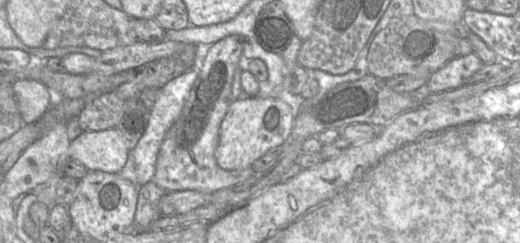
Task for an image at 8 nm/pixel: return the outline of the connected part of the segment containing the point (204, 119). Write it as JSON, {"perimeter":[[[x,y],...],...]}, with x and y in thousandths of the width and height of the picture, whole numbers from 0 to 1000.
{"perimeter":[[[444,144],[408,185],[373,185],[377,218],[369,280],[375,280],[379,321],[348,469],[317,556],[304,630],[298,716],[290,737],[319,790],[375,782],[410,794],[454,765],[490,712],[483,687],[427,695],[413,654],[425,506],[446,416],[450,300],[460,272],[469,272],[465,177],[458,152]]]}

